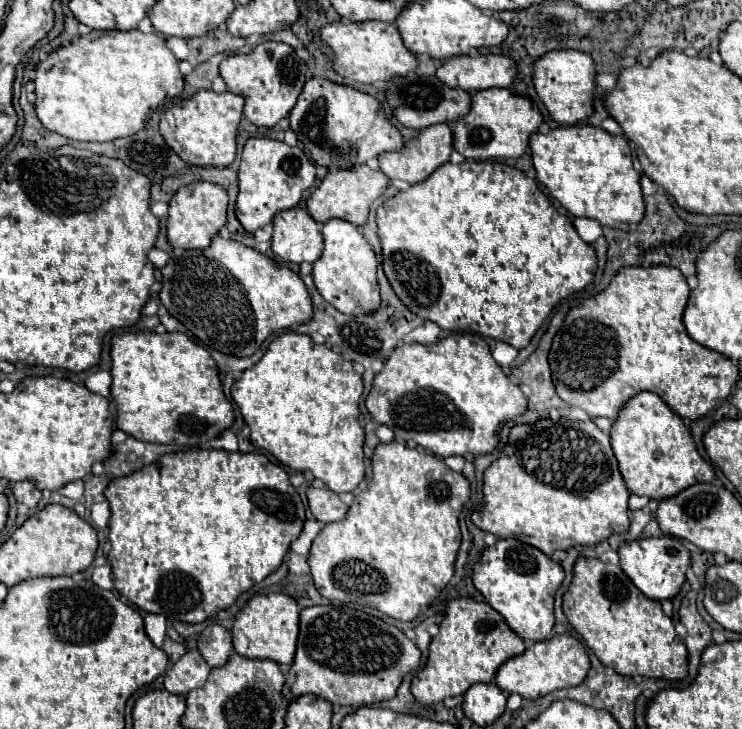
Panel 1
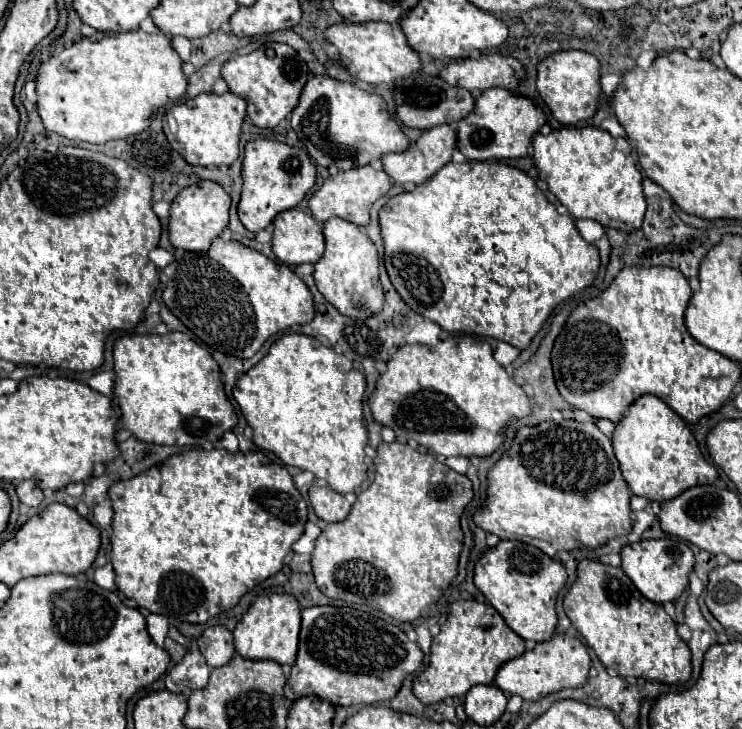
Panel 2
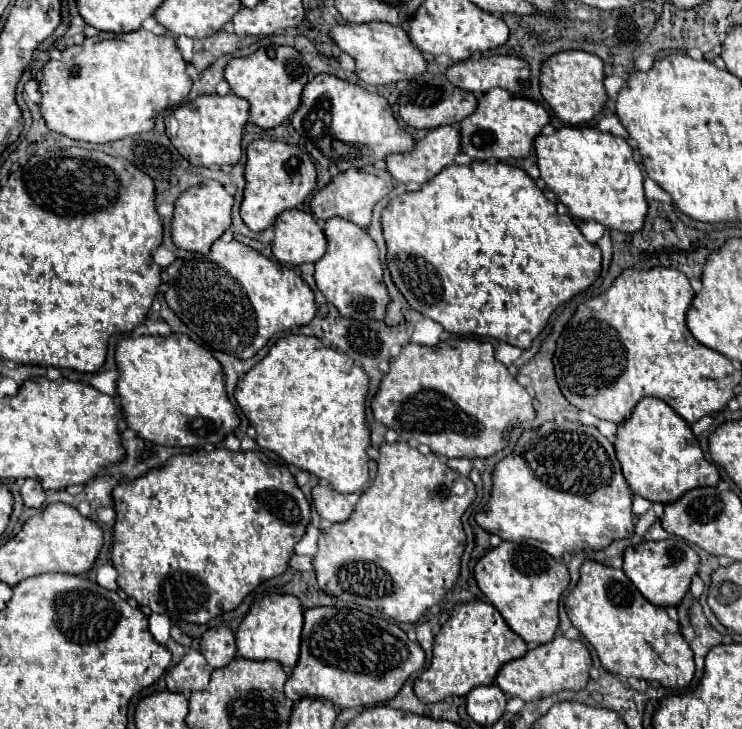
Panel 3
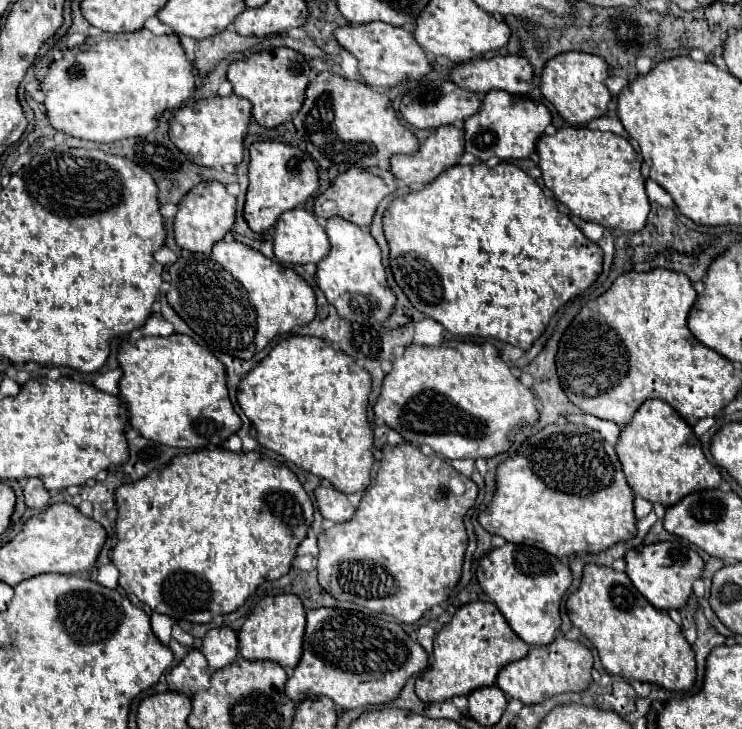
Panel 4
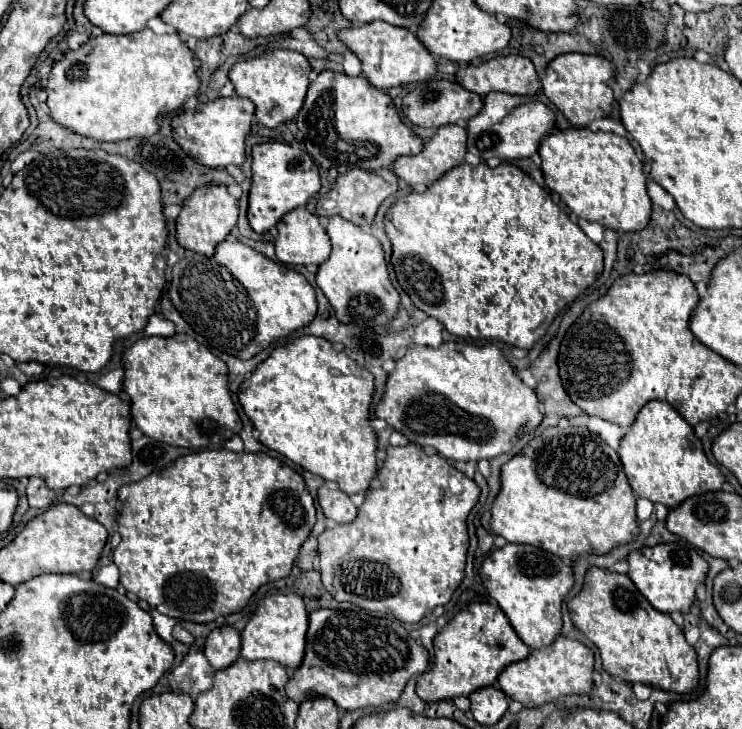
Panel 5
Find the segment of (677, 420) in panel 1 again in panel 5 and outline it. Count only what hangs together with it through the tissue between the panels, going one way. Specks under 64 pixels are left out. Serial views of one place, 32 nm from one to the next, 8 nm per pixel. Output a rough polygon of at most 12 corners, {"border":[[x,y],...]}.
{"border":[[650,400],[620,442],[634,494],[668,508],[720,490],[692,426]]}

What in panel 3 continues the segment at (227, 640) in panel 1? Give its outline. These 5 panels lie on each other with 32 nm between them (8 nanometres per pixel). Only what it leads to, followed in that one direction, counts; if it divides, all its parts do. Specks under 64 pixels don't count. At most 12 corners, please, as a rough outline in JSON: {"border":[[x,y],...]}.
{"border":[[228,626],[208,628],[200,652],[212,668],[230,664],[236,638]]}

